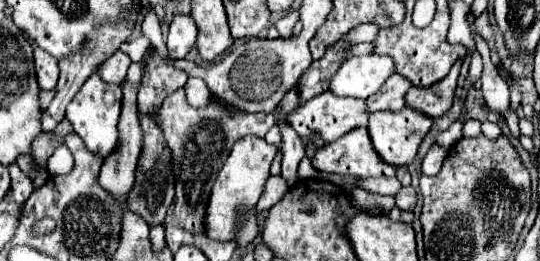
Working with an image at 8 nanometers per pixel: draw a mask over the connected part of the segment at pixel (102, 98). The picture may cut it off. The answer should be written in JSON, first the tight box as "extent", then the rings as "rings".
{"extent":[66,73,122,159],"rings":[[[94,73],[76,93],[72,103],[66,107],[66,119],[72,123],[74,133],[80,135],[88,151],[106,159],[112,151],[116,151],[116,143],[120,141],[120,135],[118,135],[120,109],[122,109],[120,85],[108,85],[98,77],[98,73]]]}

